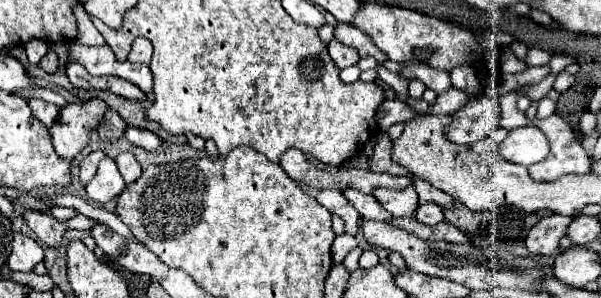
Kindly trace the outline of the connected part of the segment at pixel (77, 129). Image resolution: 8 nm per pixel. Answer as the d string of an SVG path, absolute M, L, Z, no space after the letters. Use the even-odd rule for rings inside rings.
M91 98L61 108L57 122L49 130L55 152L61 158L75 158L89 144L89 136L101 124L105 110L109 110L109 106L105 106L101 98Z

